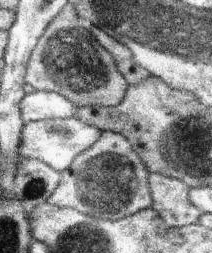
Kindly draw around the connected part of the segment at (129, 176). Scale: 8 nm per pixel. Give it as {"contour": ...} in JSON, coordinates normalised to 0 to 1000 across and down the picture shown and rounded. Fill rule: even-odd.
{"contour":[[[481,522],[462,561],[373,617],[377,625],[349,625],[316,668],[283,680],[283,727],[226,783],[226,806],[283,822],[349,822],[368,838],[509,870],[557,870],[670,822],[708,822],[717,783],[698,735],[703,688],[660,648],[651,617],[632,617],[613,569],[594,569],[585,538]]]}

